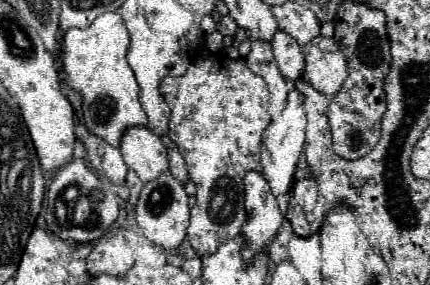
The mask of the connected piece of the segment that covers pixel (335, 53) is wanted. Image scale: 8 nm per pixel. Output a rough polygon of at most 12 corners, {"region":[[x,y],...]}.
{"region":[[318,35],[304,45],[304,77],[336,95],[348,75],[336,41]]}

